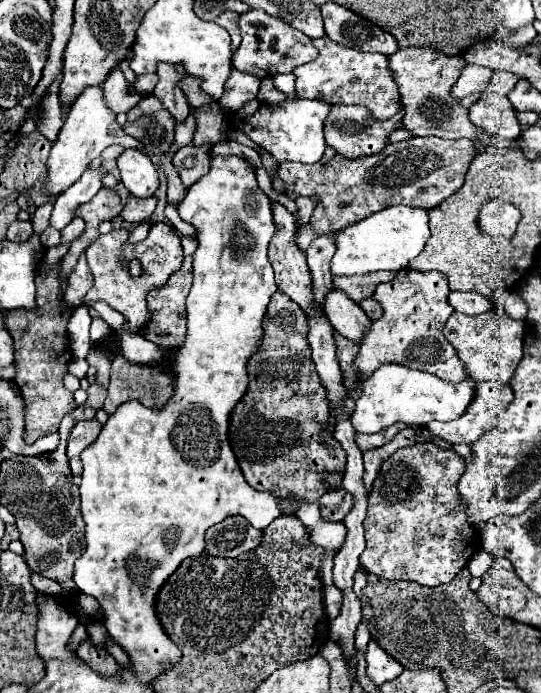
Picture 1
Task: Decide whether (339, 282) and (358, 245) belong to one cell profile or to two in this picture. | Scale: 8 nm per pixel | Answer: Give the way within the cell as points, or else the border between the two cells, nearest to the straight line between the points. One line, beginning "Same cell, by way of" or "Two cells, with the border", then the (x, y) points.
Two cells, with the border (333, 277), (351, 276), (356, 274), (369, 274), (378, 271), (379, 269), (392, 271)

